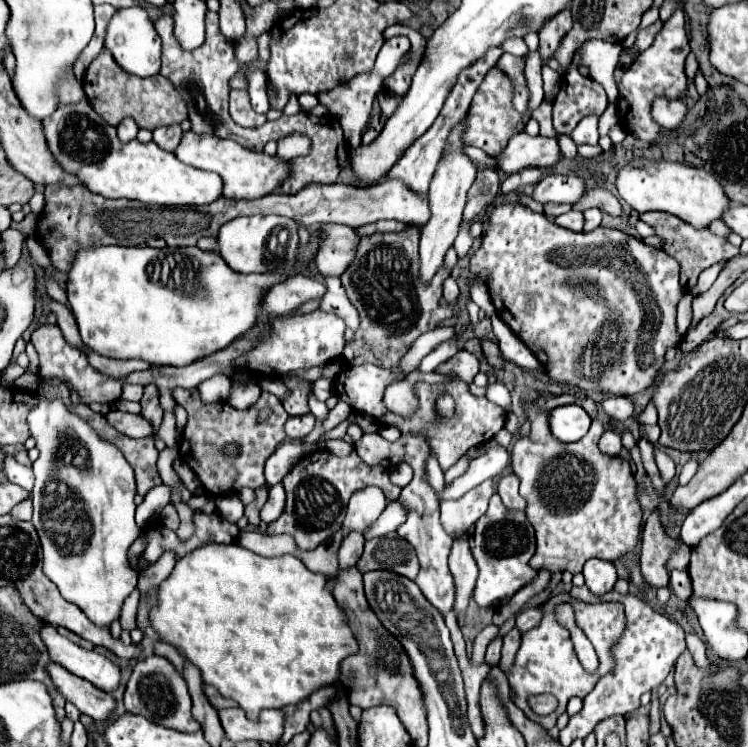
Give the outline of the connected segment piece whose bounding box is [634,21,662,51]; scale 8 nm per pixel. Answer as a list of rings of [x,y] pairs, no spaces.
[[[656,21],[654,25],[650,25],[648,29],[644,29],[644,31],[640,31],[638,33],[638,39],[636,39],[636,45],[634,45],[634,49],[638,49],[638,51],[644,51],[652,41],[654,41],[654,37],[656,37],[656,33],[660,31],[660,27],[662,27],[662,23],[660,21]]]

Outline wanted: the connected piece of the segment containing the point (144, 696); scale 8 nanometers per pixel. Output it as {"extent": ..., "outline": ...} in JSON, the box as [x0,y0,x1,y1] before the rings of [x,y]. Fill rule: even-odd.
{"extent":[124,655,200,731],"outline":[[[158,655],[138,659],[132,671],[132,677],[126,685],[126,691],[124,691],[124,705],[126,705],[126,711],[144,715],[146,719],[158,725],[164,725],[164,727],[172,727],[178,731],[198,731],[200,729],[200,723],[190,713],[192,701],[188,695],[186,681],[176,673],[176,669],[172,667],[168,659],[158,657]]]}

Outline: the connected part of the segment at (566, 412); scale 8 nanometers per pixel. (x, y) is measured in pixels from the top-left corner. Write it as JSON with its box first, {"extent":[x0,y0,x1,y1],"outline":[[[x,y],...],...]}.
{"extent":[550,405,592,443],"outline":[[[562,405],[550,411],[550,431],[562,443],[574,443],[582,439],[590,429],[592,419],[588,413],[578,405]]]}

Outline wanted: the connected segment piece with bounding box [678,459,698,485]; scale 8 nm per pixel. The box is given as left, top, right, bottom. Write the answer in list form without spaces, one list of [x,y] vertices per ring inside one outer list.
[[[692,459],[692,461],[688,461],[688,463],[686,463],[686,465],[683,466],[679,474],[679,485],[686,485],[686,483],[688,483],[688,481],[690,481],[692,477],[694,477],[696,469],[698,469],[698,461],[694,461],[694,459]]]

